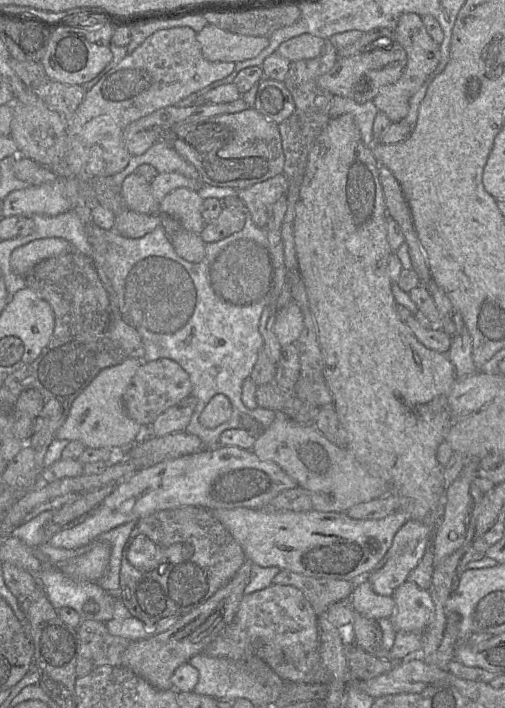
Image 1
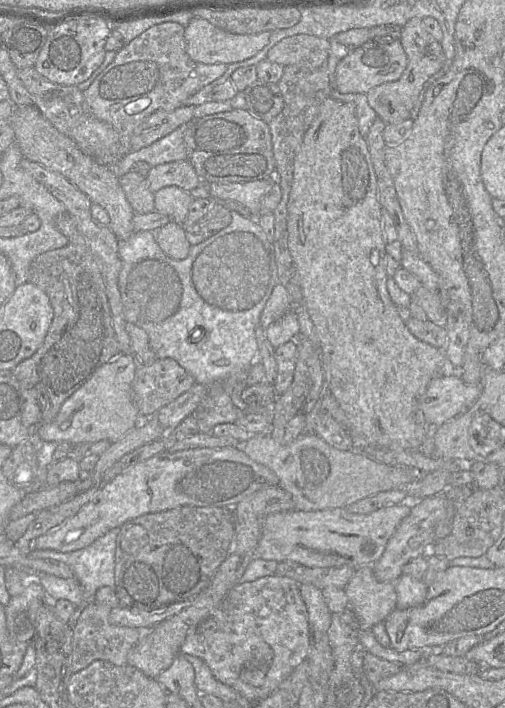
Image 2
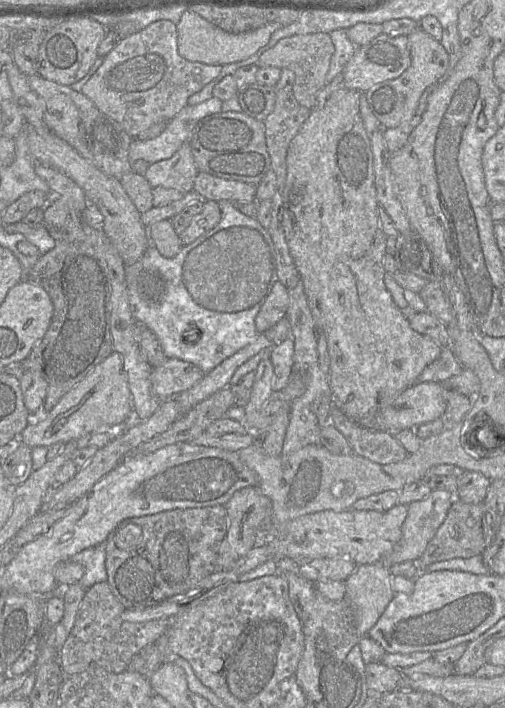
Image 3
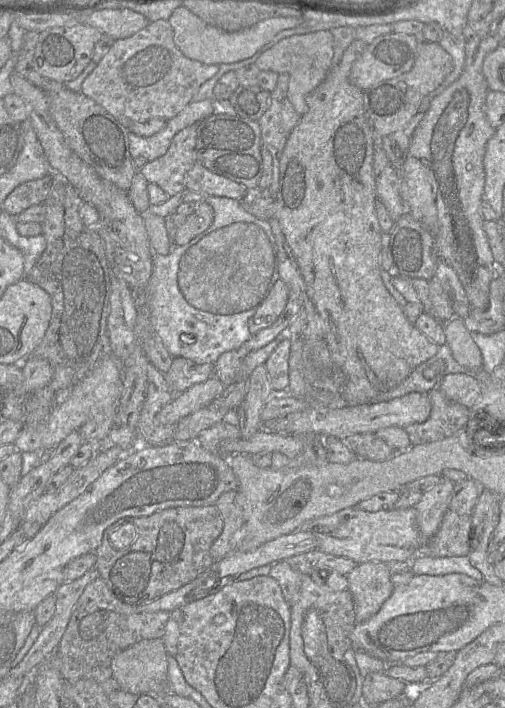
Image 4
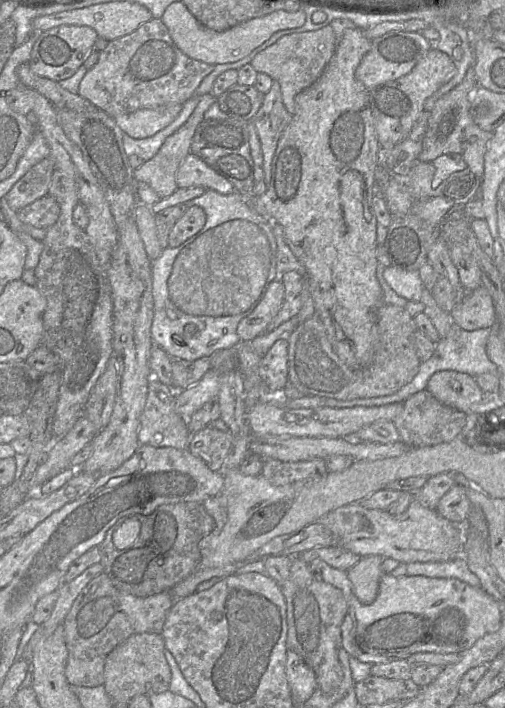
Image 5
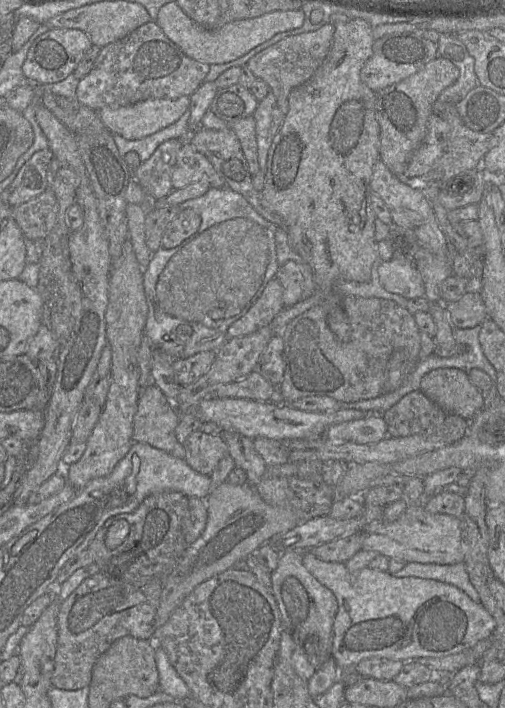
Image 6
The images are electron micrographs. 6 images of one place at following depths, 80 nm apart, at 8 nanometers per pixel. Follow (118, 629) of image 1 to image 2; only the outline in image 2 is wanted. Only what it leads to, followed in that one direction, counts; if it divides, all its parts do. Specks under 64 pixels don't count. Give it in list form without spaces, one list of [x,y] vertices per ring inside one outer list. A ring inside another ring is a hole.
[[[195,598],[174,602],[150,611],[118,607],[110,612],[109,622],[116,626],[155,627],[190,607],[194,600]]]

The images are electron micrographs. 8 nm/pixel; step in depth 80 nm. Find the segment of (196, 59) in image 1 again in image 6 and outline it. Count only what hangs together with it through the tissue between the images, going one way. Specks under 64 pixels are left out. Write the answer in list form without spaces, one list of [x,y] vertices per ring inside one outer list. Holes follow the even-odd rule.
[[[151,20],[125,38],[101,48],[89,74],[80,79],[76,98],[93,110],[119,108],[152,98],[191,96],[204,82],[210,64],[186,56]]]

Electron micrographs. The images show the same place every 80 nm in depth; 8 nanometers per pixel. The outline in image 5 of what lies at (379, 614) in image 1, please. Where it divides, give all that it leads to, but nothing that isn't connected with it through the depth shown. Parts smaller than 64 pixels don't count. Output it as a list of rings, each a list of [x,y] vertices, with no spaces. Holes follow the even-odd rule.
[[[379,555],[364,556],[347,571],[353,592],[364,604],[372,603],[378,594],[380,577],[383,574]]]

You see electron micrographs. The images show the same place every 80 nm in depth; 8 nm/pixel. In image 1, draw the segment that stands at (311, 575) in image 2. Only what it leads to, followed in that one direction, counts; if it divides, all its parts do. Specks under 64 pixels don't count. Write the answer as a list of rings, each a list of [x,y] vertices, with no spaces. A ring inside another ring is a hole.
[[[280,570],[272,584],[298,588],[306,597],[317,616],[325,614],[328,607],[339,601],[347,601],[353,590],[353,582],[313,578],[288,570]]]

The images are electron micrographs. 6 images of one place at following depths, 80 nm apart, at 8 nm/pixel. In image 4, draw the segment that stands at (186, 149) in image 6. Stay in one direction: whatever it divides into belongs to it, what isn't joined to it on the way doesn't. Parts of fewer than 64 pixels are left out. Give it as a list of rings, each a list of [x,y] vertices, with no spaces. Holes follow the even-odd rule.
[[[197,161],[186,175],[185,187],[201,194],[204,198],[217,196],[239,201],[248,191],[242,184],[211,172]]]

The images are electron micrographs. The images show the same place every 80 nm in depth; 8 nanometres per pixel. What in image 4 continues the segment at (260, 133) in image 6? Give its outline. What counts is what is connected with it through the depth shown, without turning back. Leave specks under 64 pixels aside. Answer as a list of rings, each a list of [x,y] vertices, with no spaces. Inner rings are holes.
[[[280,73],[277,84],[271,92],[270,105],[258,120],[262,144],[272,159],[280,157],[291,131],[302,118],[288,98],[288,85],[289,75]]]

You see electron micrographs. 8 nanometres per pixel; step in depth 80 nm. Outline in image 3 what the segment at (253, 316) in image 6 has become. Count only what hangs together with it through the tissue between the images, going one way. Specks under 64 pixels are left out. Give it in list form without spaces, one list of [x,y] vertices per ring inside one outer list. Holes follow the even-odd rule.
[[[277,281],[255,318],[257,332],[264,333],[286,317],[288,305],[288,292],[282,283]]]

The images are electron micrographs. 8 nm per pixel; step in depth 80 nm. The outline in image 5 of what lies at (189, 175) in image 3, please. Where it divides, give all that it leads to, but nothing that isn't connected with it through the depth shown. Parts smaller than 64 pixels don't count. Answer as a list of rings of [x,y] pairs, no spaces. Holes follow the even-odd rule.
[[[212,93],[199,97],[196,108],[187,120],[187,122],[174,134],[166,138],[157,154],[150,160],[144,162],[138,169],[134,170],[134,179],[136,182],[148,184],[161,199],[171,196],[177,189],[176,174],[187,157],[191,153],[191,143],[199,124],[204,120],[204,114],[209,107],[216,101]]]

